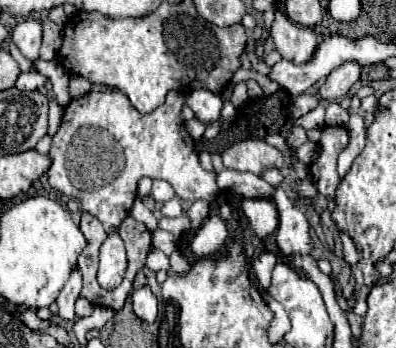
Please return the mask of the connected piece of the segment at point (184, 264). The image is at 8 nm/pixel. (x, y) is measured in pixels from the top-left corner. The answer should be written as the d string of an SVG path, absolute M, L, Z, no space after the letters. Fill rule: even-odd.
M175 250L169 258L171 258L171 270L173 270L173 272L177 272L177 274L181 274L181 272L189 270L189 266L191 266L191 264L189 264L189 260L187 260L179 250Z

